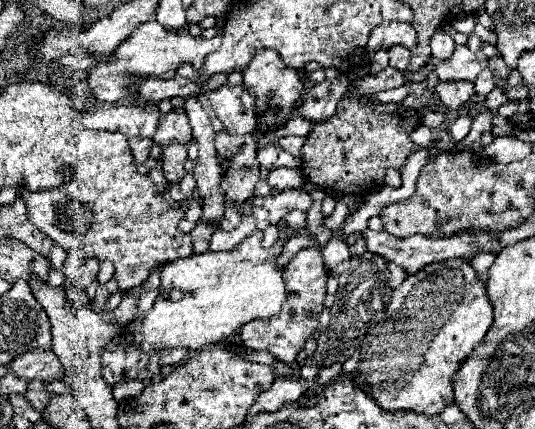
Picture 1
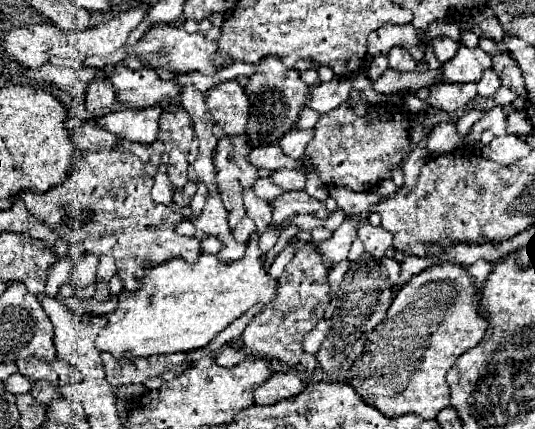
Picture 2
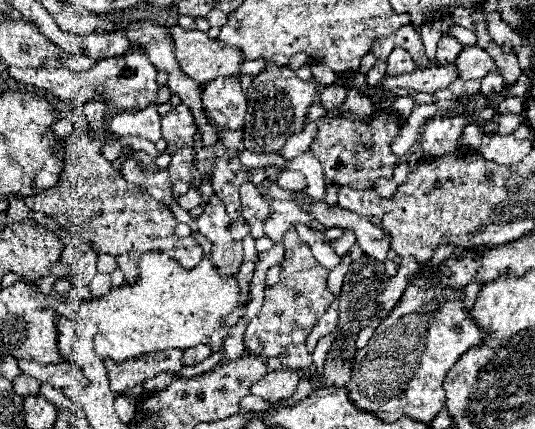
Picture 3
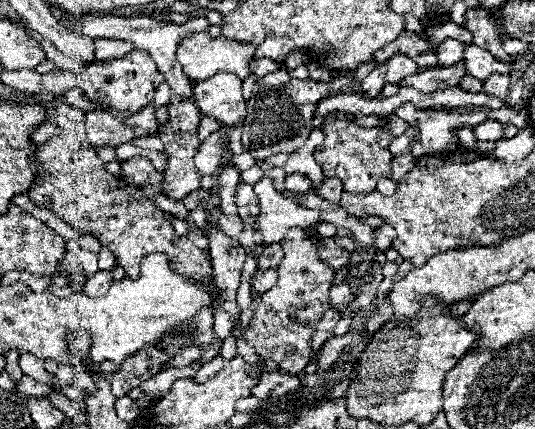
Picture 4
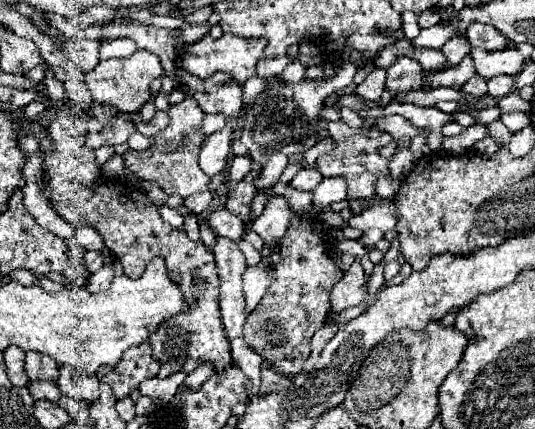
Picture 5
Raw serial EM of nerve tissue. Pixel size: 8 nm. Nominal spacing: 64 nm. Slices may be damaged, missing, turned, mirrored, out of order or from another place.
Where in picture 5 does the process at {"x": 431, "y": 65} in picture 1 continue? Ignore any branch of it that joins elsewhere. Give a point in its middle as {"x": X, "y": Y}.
{"x": 488, "y": 64}

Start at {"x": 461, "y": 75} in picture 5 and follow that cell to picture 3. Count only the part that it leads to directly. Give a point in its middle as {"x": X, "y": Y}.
{"x": 424, "y": 80}

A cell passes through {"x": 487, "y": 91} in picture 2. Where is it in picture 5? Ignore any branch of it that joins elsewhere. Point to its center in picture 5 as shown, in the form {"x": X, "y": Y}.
{"x": 499, "y": 87}

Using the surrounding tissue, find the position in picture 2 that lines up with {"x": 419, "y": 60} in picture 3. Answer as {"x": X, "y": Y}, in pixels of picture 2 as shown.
{"x": 419, "y": 60}

